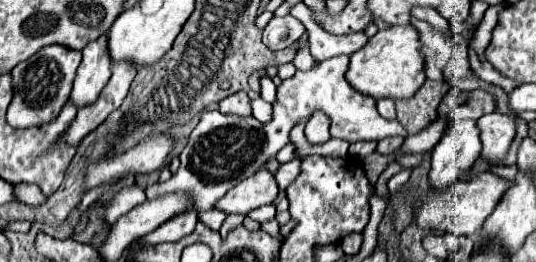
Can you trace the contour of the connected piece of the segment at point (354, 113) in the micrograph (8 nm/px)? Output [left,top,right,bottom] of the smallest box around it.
[145,57,407,211]

